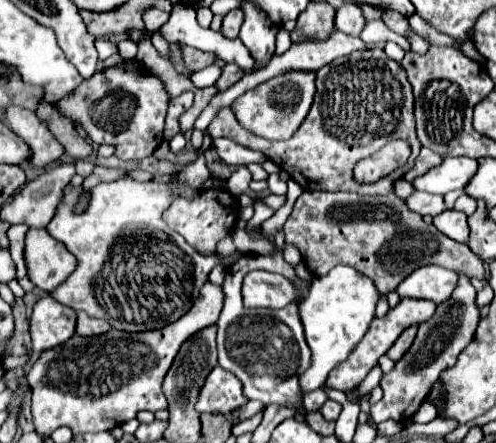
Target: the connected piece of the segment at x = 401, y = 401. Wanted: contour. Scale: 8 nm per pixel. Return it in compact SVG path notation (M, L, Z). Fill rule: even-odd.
M459 276L459 278L461 282L457 284L453 298L437 306L437 314L429 322L423 322L419 326L413 346L395 364L393 372L383 374L381 378L383 398L371 408L371 420L375 424L383 420L395 420L395 422L409 420L423 404L425 394L429 394L429 386L441 376L443 370L451 368L457 362L457 356L461 354L461 350L473 340L473 334L479 322L479 310L475 306L475 288L471 286L469 278L465 276Z

